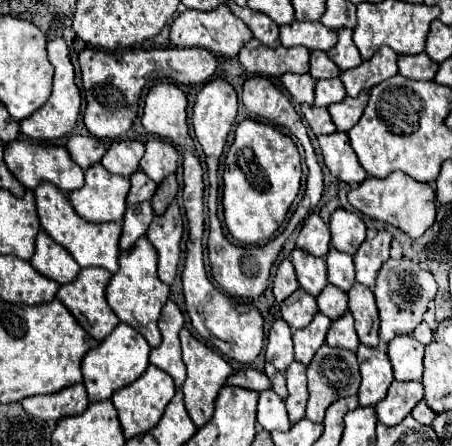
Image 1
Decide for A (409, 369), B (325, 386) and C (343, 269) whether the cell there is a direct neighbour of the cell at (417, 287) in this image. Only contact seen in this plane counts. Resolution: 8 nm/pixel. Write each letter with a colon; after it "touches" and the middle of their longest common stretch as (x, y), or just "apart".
A: touches (398, 335)
B: apart
C: apart

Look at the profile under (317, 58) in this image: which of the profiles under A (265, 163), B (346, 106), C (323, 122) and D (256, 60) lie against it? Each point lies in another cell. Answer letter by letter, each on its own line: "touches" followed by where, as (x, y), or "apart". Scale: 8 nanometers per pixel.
A: apart
B: apart
C: apart
D: touches (309, 61)

